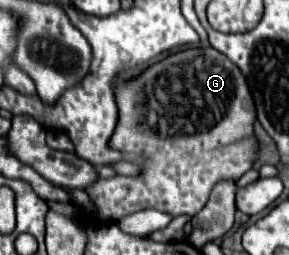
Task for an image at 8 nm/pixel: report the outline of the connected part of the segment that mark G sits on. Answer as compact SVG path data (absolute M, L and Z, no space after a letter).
M188 47L184 51L172 53L168 57L164 57L162 61L150 65L148 69L144 69L140 75L124 81L124 83L114 83L114 95L118 95L118 127L114 129L114 139L110 139L110 147L114 147L116 151L124 151L124 153L134 153L134 155L144 155L142 161L142 171L136 177L124 177L124 175L116 175L110 179L98 179L94 181L90 187L86 187L84 191L90 195L90 199L94 199L94 211L80 211L80 223L84 227L98 227L100 223L118 223L122 217L132 215L136 211L144 211L144 209L158 209L162 213L168 213L172 217L178 215L190 215L194 217L208 201L208 195L212 191L212 187L222 181L222 179L240 179L248 169L252 169L254 161L258 159L258 139L254 135L254 97L250 95L250 87L246 87L246 77L242 75L242 71L238 71L238 67L234 67L234 63L230 63L230 59L226 59L226 55L222 55L220 51L214 51L214 47Z

